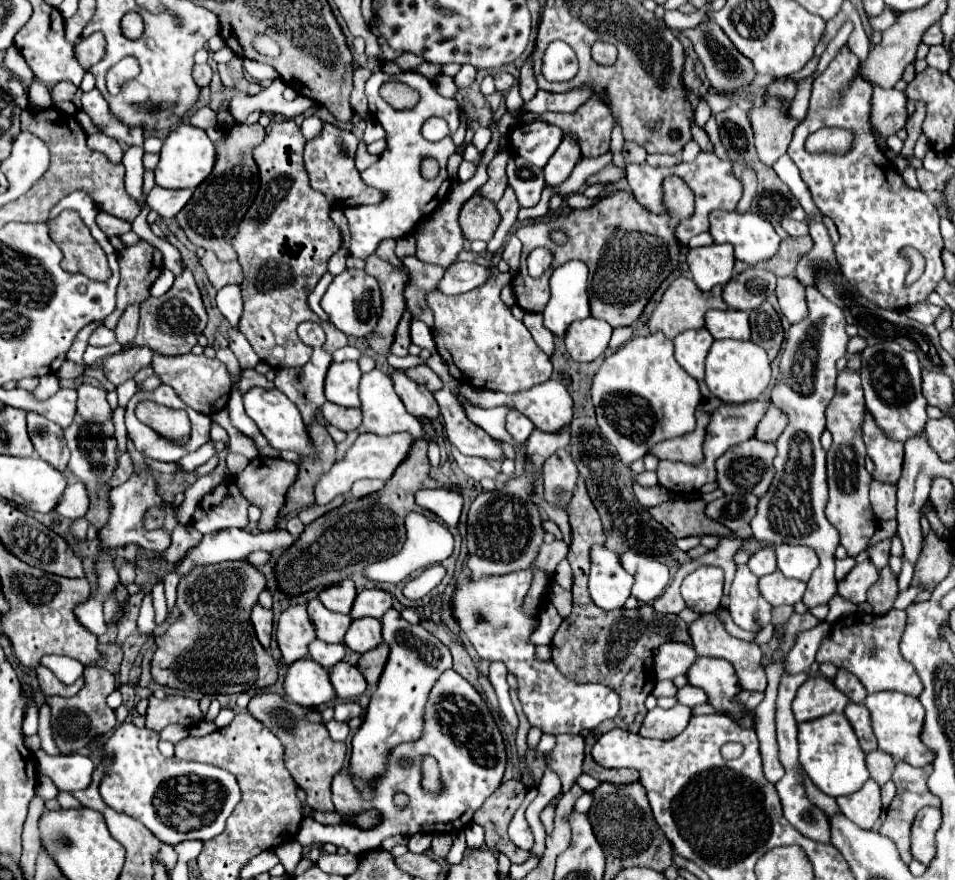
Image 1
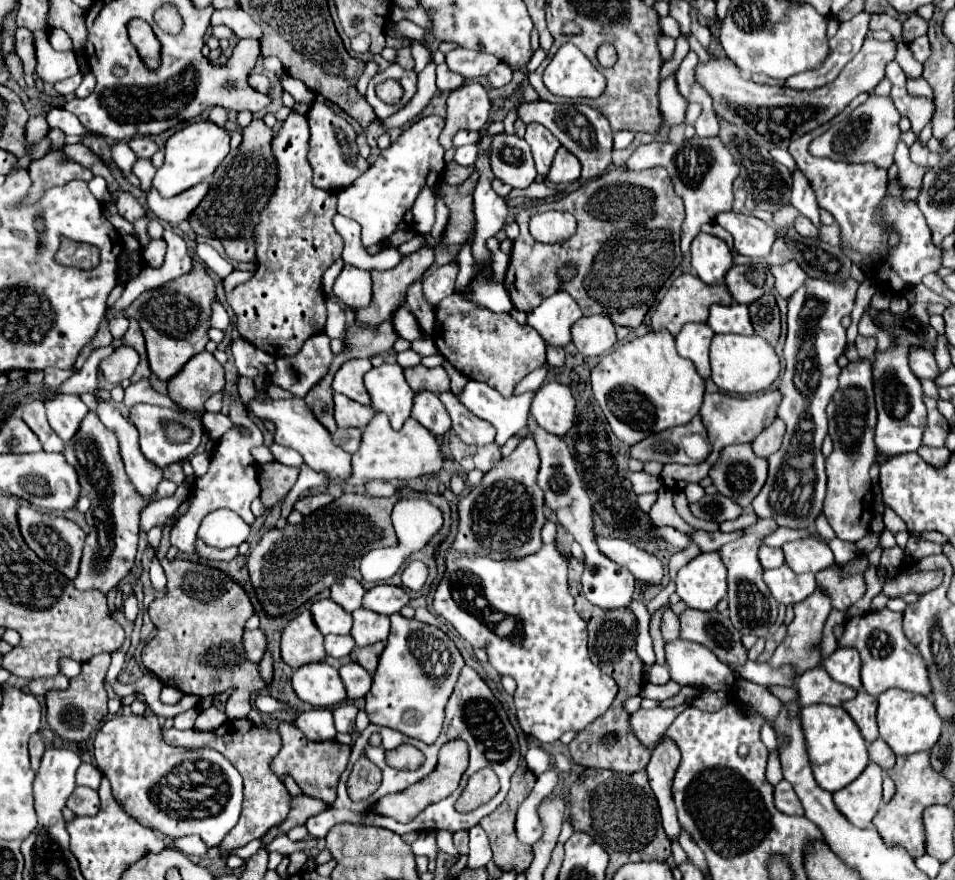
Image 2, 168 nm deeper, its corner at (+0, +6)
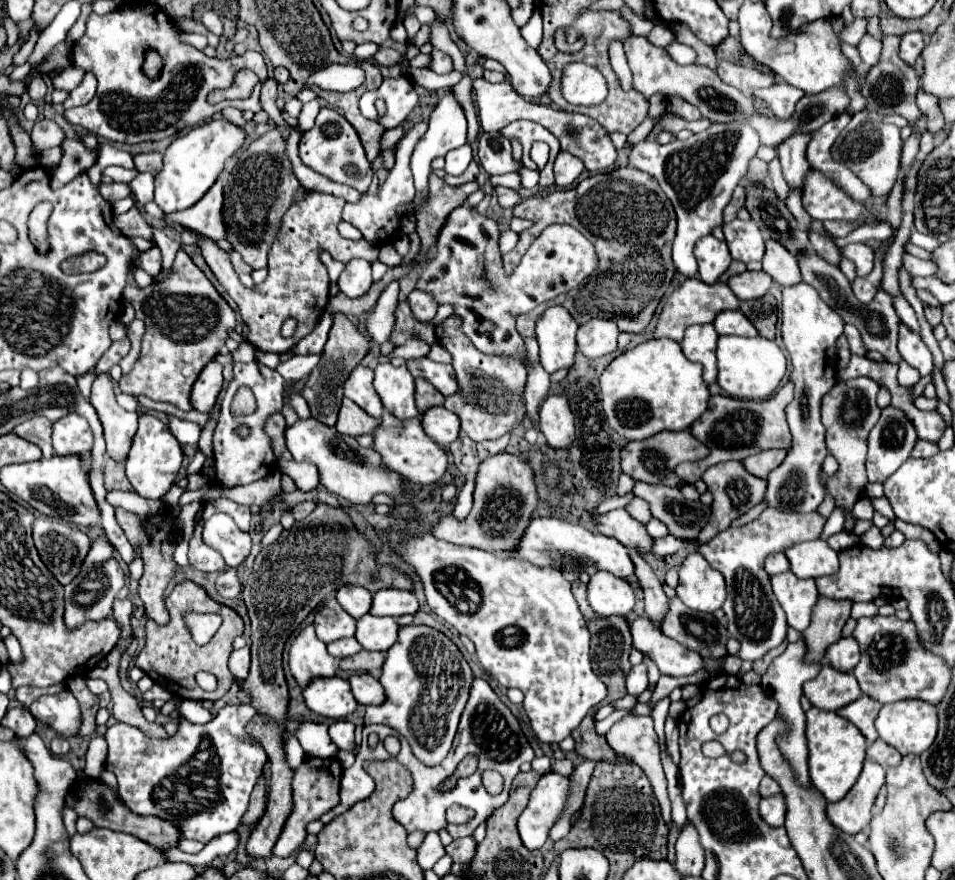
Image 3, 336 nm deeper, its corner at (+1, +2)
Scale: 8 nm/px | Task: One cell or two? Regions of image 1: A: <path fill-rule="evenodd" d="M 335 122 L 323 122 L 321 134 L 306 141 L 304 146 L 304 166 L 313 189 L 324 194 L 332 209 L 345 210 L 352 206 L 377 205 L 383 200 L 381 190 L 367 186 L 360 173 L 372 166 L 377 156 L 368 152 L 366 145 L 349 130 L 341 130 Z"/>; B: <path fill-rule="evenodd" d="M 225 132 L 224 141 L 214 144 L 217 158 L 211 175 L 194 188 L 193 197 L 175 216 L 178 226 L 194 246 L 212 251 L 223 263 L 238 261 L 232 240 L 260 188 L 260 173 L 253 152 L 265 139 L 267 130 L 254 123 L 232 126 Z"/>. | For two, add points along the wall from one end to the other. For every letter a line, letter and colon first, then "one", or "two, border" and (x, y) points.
A: two, border (360, 143), (355, 150), (354, 157), (355, 167), (360, 172)
B: one

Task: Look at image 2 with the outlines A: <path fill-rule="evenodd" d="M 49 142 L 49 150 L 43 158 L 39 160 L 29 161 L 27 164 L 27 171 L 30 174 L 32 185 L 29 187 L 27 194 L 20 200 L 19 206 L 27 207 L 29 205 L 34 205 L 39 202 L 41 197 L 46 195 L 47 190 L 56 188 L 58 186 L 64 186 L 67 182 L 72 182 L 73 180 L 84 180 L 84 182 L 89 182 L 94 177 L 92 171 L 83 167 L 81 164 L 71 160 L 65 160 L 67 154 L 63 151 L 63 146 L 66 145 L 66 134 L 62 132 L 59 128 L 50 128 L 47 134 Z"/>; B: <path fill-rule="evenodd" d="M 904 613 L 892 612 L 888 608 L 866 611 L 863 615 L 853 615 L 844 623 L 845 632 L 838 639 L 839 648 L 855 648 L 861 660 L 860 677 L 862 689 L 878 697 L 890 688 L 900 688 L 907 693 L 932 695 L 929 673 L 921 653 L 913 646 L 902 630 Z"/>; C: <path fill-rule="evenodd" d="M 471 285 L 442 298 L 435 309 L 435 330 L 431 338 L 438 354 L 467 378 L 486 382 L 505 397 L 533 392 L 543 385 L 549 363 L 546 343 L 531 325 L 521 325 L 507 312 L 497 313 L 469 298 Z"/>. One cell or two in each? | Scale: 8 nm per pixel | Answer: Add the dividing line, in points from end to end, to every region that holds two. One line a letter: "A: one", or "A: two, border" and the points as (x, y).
A: one
B: one
C: two, border (546, 363), (527, 373), (514, 386), (511, 391), (512, 394)

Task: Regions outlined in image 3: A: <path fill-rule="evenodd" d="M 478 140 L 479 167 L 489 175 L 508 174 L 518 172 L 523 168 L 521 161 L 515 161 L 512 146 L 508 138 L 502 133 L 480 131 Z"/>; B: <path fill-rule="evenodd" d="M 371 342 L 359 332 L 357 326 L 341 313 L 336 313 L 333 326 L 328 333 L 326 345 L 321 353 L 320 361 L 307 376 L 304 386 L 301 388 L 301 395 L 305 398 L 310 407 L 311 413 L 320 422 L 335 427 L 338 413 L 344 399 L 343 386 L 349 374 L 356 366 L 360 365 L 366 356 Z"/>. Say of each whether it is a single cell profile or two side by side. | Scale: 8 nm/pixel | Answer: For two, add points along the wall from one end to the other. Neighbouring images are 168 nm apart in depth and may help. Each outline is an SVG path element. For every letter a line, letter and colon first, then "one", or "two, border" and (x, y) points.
A: one
B: one

